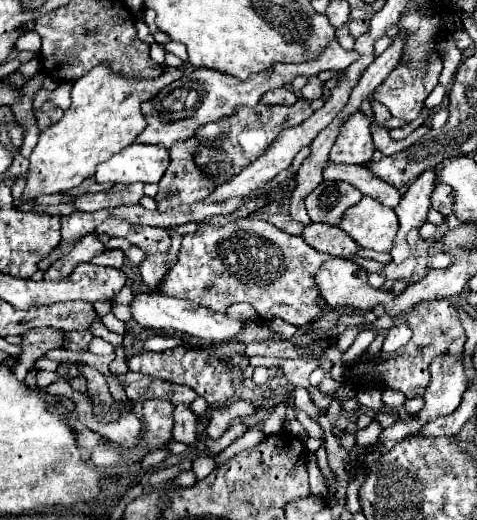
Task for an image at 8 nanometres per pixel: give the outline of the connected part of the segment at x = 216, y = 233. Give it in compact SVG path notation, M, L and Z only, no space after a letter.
M256 215L238 219L236 223L230 223L226 227L202 225L196 233L186 235L182 239L178 263L168 271L164 283L160 285L160 293L170 297L180 297L180 299L192 299L220 313L224 313L226 307L232 303L250 303L264 319L280 317L284 321L294 323L296 327L302 327L312 323L316 315L322 311L314 303L314 299L318 297L314 275L320 269L320 265L326 263L328 259L332 259L332 255L312 249L308 243L304 243L302 237L288 235L270 223L256 219Z

